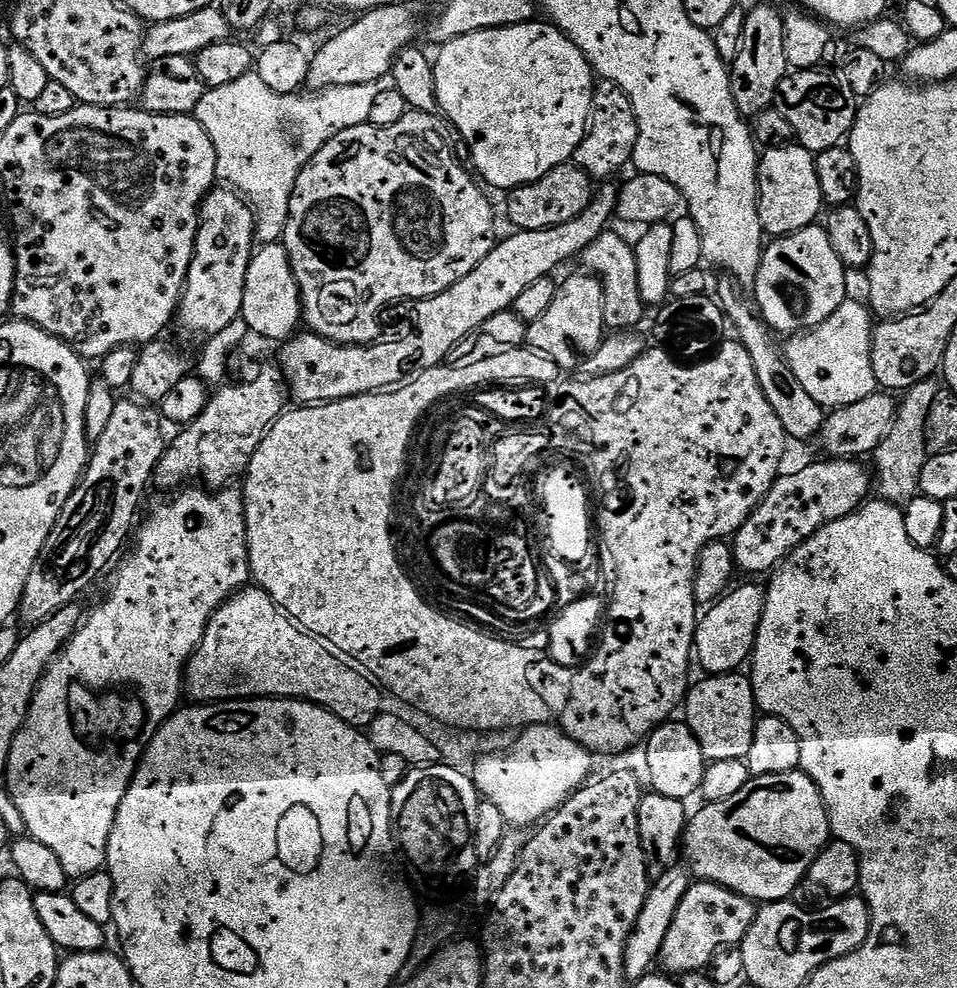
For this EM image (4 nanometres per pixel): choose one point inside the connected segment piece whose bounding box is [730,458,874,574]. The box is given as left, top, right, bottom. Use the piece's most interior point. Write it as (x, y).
(798, 504)

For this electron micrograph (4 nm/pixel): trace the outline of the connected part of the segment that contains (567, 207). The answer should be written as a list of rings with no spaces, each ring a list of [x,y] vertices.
[[[569,162],[550,170],[550,174],[538,178],[538,182],[511,189],[507,193],[508,201],[504,208],[508,211],[508,220],[513,224],[513,229],[522,232],[546,230],[550,226],[562,226],[562,222],[578,218],[578,214],[590,206],[593,195],[593,177],[587,176],[575,163]]]

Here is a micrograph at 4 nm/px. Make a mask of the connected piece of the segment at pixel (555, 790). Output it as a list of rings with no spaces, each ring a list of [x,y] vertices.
[[[549,722],[547,724],[532,724],[529,728],[523,729],[523,731],[519,733],[516,747],[513,748],[512,751],[501,752],[499,755],[481,756],[481,758],[471,765],[470,770],[472,783],[475,784],[476,790],[480,793],[481,797],[483,797],[485,801],[493,803],[494,806],[498,806],[498,811],[502,814],[502,818],[505,819],[508,826],[516,830],[524,830],[527,829],[527,824],[536,826],[547,820],[548,817],[551,816],[553,812],[557,812],[579,788],[583,788],[585,784],[589,783],[590,777],[593,775],[593,773],[591,774],[592,760],[594,760],[593,753],[586,751],[585,748],[580,747],[579,744],[569,740],[568,737],[565,736],[563,728],[557,726],[555,723]]]

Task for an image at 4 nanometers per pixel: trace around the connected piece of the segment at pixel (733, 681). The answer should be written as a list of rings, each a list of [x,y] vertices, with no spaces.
[[[744,674],[727,676],[709,675],[691,685],[682,705],[683,719],[688,729],[698,738],[705,761],[744,760],[750,754],[750,742],[754,742],[754,730],[758,709],[751,679]]]

